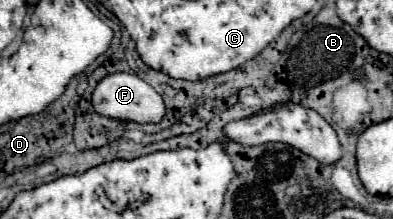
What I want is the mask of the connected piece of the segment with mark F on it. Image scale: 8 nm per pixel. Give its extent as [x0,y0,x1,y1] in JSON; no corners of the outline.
[93,72,165,124]

